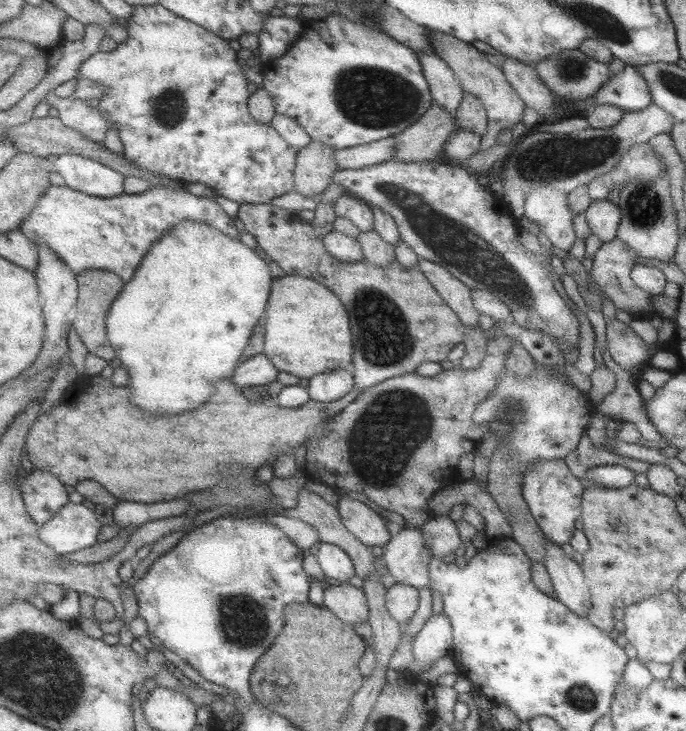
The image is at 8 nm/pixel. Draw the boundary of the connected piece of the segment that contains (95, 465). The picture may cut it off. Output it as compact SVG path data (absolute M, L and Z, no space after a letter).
M91 375L81 377L67 387L59 404L43 413L28 434L26 450L36 468L56 474L70 489L75 488L79 481L91 478L104 484L107 490L121 501L170 501L187 497L189 492L217 487L230 474L230 470L257 470L267 464L275 465L283 452L297 452L297 447L307 447L309 441L324 434L333 419L327 415L326 402L311 399L299 408L285 408L273 397L266 400L249 400L243 396L243 390L233 379L224 379L216 384L219 392L216 392L209 402L205 402L205 406L179 416L147 420L147 416L151 414L133 406L129 402L131 390L119 386L121 385L111 382L109 378Z

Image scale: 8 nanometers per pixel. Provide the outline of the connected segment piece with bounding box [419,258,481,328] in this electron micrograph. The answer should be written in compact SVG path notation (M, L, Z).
M419 258L419 264L425 271L426 277L430 278L430 281L437 287L448 306L457 312L464 325L468 328L480 327L481 316L474 308L473 302L474 289L451 274L447 267L437 262Z

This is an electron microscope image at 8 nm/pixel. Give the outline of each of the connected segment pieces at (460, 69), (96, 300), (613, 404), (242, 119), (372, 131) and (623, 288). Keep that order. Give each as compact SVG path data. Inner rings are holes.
M428 28L428 30L432 32L430 39L434 50L445 62L451 65L464 90L475 94L486 104L490 123L486 135L482 137L482 147L480 148L482 152L486 152L498 145L499 133L504 128L512 128L517 122L524 122L523 115L527 104L516 91L516 88L507 80L504 70L495 58L477 50L474 44L465 42L452 34L434 28Z
M89 269L79 273L77 278L80 296L76 308L77 316L72 326L89 352L95 353L108 361L113 360L113 358L117 358L117 353L108 337L107 318L113 308L113 302L121 296L120 292L127 283L124 278L121 278L120 274L105 269Z
M606 346L601 355L605 367L614 374L615 386L594 409L613 419L620 418L625 423L634 424L640 438L645 441L661 442L660 434L647 418L644 400L639 395L636 385L631 383L631 374L613 362Z
M161 3L135 6L130 20L127 42L111 52L102 50L89 57L77 76L96 81L102 89L106 88L96 108L108 118L110 126L116 126L124 146L123 154L153 174L163 174L187 184L206 185L239 206L244 203L268 204L295 191L299 150L291 146L273 125L259 122L250 113L249 73L237 64L237 50L229 46L229 40L181 18Z
M341 15L335 18L321 18L320 20L306 21L306 28L303 35L293 43L287 54L281 58L277 58L271 62L273 70L264 74L263 86L274 96L276 102L276 111L285 116L294 118L305 128L313 139L326 142L328 145L334 146L338 150L345 150L359 145L369 144L382 138L389 138L403 133L404 130L420 120L429 107L435 102L432 97L432 87L429 84L428 78L425 76L424 67L421 66L420 55L413 47L407 46L405 43L399 42L391 38L387 33L380 33L375 29L366 27L363 23L355 22L350 18L341 18Z
M615 238L611 242L602 243L600 248L593 254L590 268L587 270L588 276L586 285L576 286L577 292L594 311L601 311L601 296L607 296L607 299L613 303L617 310L628 313L633 319L643 319L656 314L651 307L651 295L645 290L641 290L633 284L630 277L630 272L633 266L636 265L637 252L633 252L629 246L625 246L625 242L621 242Z

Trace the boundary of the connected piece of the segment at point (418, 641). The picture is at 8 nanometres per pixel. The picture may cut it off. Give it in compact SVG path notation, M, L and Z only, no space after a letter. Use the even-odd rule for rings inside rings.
M445 610L434 614L414 638L415 661L419 665L432 664L451 654L454 628Z

